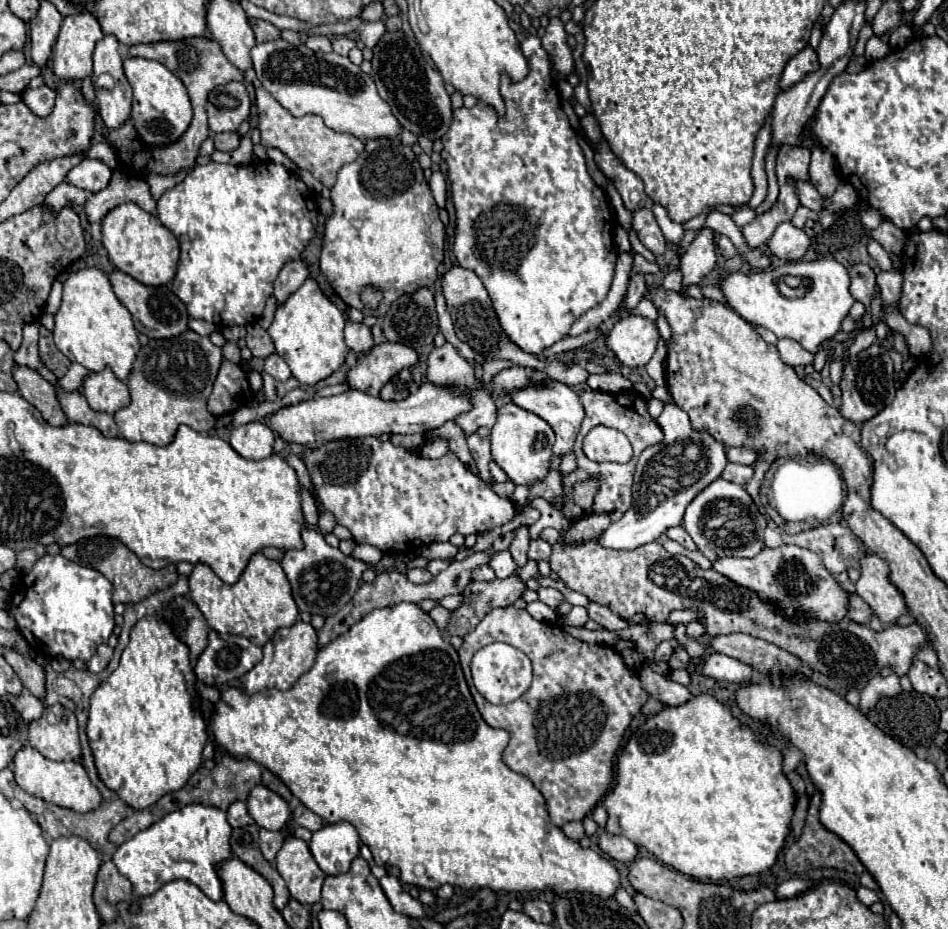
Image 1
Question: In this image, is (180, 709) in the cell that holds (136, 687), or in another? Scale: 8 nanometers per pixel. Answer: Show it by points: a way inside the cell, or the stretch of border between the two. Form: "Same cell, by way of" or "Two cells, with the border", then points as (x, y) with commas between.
Same cell, by way of (149, 687), (159, 712)

